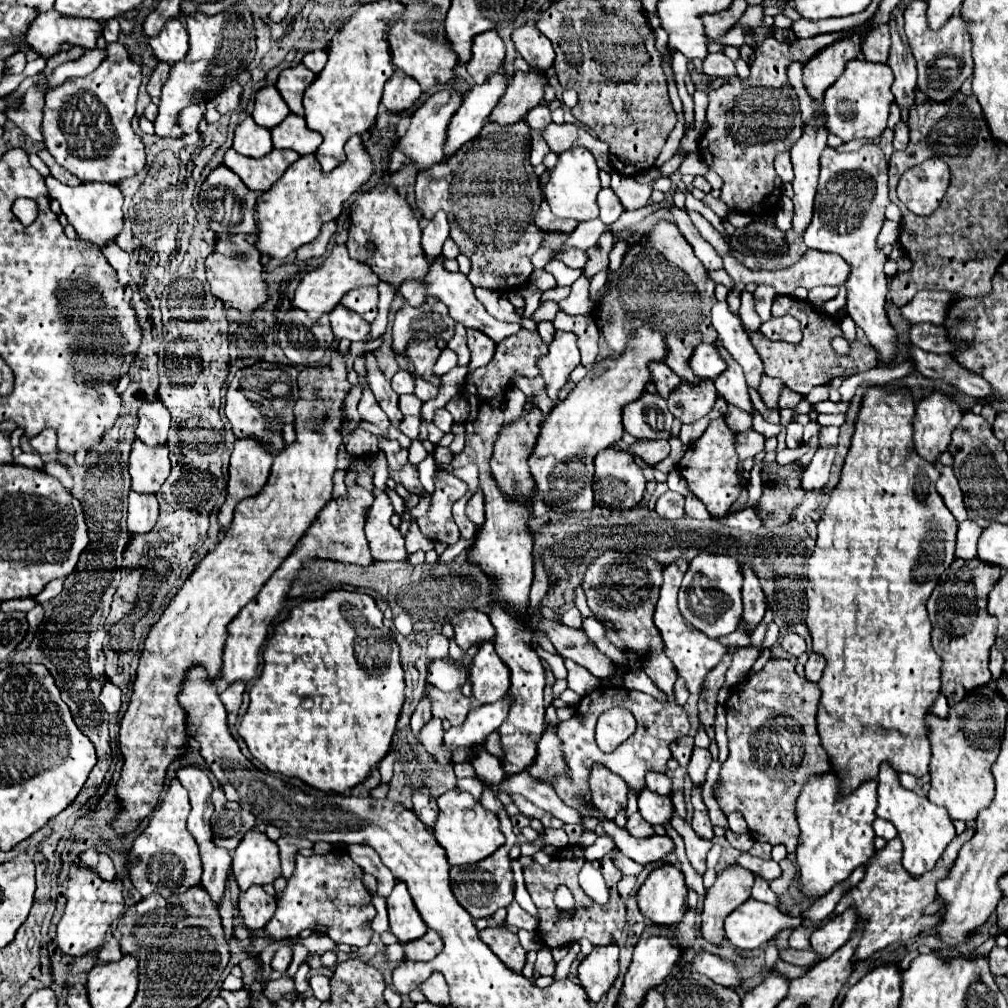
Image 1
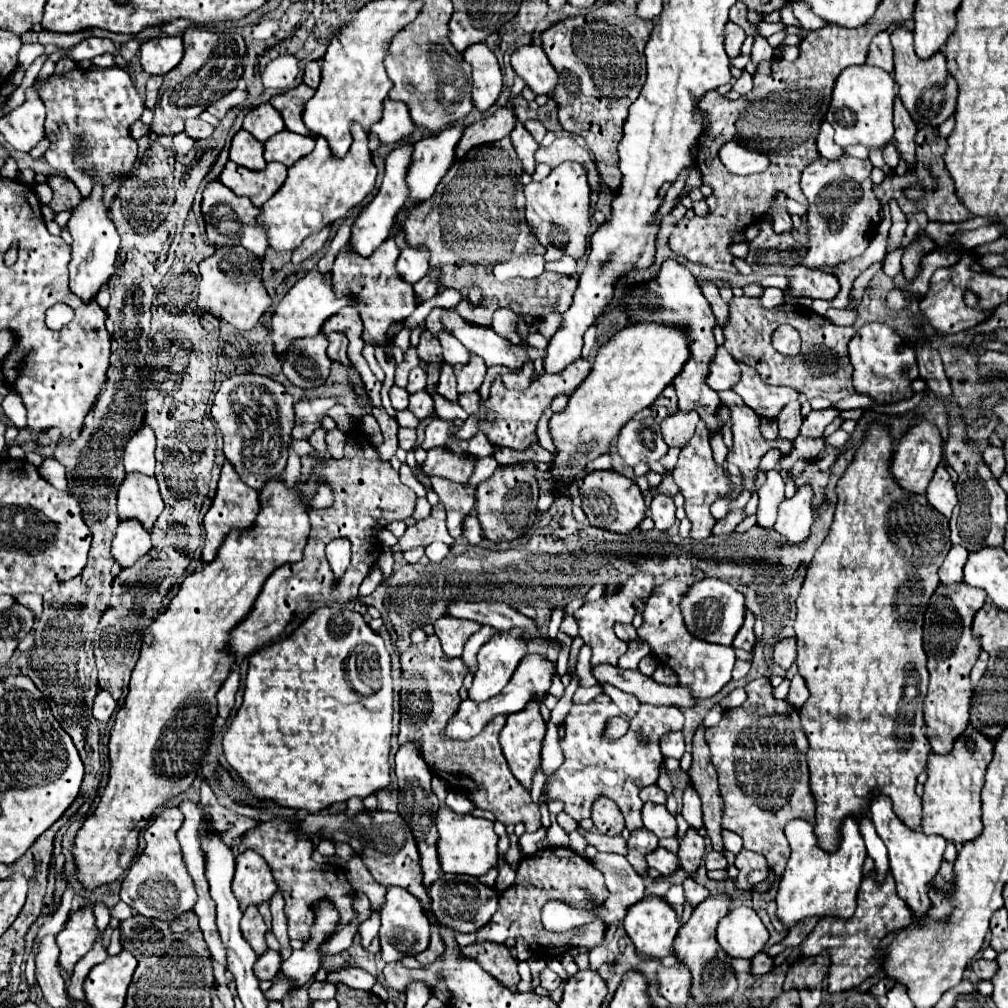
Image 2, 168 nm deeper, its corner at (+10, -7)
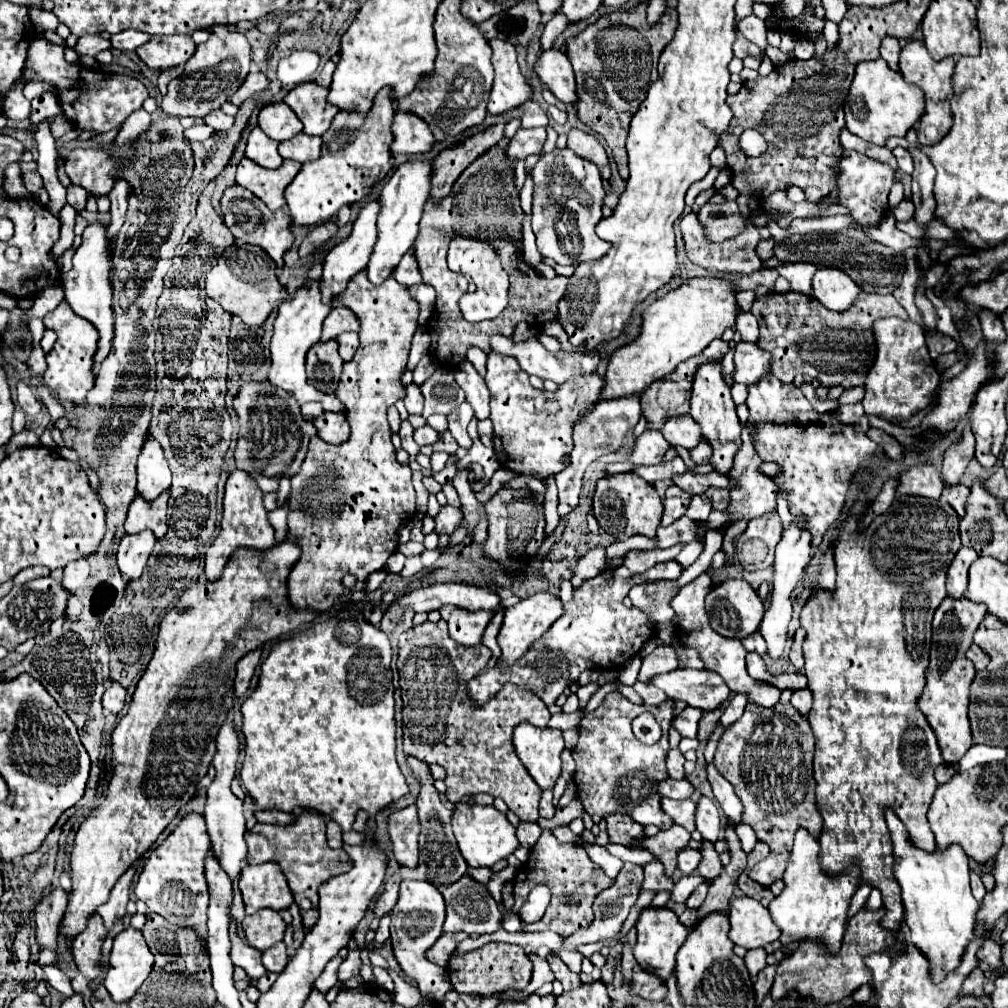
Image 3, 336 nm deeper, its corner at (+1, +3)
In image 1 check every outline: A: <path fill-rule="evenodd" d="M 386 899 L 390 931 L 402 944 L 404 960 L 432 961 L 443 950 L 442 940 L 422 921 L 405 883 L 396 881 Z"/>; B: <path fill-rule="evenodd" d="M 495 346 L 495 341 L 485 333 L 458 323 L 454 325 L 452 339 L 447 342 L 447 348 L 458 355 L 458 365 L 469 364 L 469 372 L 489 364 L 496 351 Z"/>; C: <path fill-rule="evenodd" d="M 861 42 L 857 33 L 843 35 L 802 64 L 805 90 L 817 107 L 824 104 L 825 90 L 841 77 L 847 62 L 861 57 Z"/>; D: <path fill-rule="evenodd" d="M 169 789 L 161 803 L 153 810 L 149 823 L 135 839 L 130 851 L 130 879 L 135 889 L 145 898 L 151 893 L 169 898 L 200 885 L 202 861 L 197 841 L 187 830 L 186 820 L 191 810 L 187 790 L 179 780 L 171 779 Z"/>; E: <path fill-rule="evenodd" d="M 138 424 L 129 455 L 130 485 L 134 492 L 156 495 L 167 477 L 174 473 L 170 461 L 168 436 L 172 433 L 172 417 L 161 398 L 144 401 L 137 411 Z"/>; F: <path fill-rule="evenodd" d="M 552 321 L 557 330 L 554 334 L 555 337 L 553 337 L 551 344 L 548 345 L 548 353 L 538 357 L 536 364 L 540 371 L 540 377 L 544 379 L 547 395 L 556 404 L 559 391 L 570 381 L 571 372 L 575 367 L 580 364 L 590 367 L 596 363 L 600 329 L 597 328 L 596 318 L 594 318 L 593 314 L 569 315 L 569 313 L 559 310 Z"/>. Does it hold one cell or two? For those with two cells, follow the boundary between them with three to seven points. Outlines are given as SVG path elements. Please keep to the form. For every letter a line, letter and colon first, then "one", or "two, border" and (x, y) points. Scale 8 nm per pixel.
A: two, border (428, 930), (417, 939), (409, 940), (402, 944)
B: two, border (466, 328), (465, 339), (469, 351), (468, 363)
C: one
D: one
E: two, border (136, 435), (143, 443), (147, 444), (155, 445), (167, 442)
F: two, border (557, 331), (569, 331), (576, 337), (575, 344), (579, 352), (580, 363)

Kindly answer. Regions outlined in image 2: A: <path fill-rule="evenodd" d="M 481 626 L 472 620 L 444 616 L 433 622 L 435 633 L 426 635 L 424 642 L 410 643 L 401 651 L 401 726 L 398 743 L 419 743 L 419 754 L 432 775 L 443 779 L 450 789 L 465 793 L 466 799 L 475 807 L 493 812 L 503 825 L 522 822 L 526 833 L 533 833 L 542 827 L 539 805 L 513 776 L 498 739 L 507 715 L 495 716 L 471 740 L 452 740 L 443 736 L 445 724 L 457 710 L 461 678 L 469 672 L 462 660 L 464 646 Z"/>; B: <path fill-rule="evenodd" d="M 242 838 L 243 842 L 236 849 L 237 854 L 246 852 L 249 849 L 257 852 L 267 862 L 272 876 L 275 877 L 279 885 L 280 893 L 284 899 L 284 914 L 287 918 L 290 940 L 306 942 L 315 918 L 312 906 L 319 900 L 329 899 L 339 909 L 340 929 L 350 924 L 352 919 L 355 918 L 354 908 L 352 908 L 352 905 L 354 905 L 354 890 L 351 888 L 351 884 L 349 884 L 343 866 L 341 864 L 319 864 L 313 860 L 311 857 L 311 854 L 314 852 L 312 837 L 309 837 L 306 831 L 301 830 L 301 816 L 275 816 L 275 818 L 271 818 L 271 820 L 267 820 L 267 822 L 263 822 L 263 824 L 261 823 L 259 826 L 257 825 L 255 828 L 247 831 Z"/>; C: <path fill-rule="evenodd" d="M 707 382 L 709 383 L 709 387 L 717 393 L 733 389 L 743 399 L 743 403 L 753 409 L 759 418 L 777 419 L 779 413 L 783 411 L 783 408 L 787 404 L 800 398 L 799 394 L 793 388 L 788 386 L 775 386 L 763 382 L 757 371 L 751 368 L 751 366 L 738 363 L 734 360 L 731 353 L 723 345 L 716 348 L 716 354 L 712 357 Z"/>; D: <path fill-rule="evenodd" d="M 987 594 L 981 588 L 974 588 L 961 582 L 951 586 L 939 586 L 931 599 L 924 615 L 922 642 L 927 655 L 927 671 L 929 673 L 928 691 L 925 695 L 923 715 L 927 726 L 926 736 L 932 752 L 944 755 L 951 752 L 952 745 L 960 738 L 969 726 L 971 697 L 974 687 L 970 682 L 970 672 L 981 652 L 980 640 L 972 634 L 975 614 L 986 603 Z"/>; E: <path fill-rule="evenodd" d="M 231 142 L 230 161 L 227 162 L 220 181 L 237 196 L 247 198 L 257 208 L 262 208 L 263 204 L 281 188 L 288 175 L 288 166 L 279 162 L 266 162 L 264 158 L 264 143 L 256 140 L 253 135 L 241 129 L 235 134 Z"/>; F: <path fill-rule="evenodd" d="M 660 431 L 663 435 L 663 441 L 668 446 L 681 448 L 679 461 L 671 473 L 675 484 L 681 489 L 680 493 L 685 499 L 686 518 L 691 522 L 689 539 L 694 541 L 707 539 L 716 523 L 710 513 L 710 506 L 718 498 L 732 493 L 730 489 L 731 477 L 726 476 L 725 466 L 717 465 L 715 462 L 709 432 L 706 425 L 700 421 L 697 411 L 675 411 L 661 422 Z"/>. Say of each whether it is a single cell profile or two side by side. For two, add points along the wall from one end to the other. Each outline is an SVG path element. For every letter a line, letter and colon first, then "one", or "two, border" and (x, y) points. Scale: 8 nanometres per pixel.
A: two, border (435, 633), (439, 640), (441, 651), (447, 657), (461, 657)
B: one
C: two, border (739, 363), (739, 380), (731, 388)
D: one
E: two, border (230, 161), (258, 170), (268, 163)
F: two, border (699, 420), (696, 423), (693, 434), (682, 449)

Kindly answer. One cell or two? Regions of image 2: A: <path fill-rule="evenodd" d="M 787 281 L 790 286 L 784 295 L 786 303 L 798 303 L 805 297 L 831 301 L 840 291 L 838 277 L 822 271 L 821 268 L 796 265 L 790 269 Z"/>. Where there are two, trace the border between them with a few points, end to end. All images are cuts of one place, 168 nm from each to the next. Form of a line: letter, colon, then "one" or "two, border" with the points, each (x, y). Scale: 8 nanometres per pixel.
A: one

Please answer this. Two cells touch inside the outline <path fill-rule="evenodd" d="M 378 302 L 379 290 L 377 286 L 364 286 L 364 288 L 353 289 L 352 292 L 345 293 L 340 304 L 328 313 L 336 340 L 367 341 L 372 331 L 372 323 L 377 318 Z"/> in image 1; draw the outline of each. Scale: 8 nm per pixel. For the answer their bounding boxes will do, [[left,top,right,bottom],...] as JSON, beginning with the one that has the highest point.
[[340,286,379,324],[328,304,372,342]]

